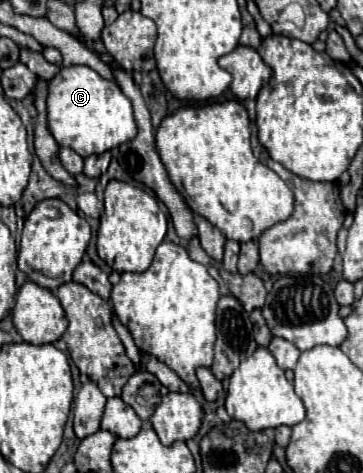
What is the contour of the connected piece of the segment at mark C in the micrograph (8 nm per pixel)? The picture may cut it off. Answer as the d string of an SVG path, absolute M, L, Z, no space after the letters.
M84 65L60 67L60 71L48 81L48 129L60 147L72 147L80 157L110 151L136 137L136 121L132 115L130 99L114 81L100 77L96 71Z

